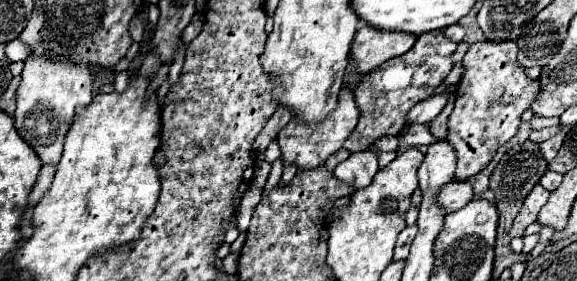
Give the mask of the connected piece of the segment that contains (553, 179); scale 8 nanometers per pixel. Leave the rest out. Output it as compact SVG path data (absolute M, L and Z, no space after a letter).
M547 170L545 174L543 174L543 178L541 178L541 186L545 188L545 190L555 190L559 184L561 184L561 174L559 172L553 172L553 170Z

